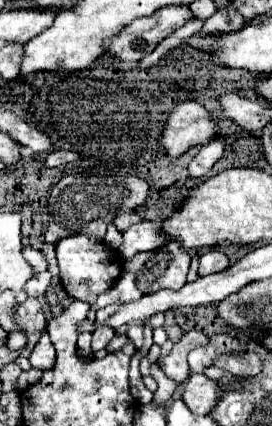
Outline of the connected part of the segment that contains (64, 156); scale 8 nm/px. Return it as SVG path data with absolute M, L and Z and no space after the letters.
M54 150L54 152L50 152L50 154L46 156L44 166L54 168L54 166L62 166L62 164L72 162L72 160L78 160L78 158L80 158L80 156L78 156L76 152L68 152L68 150Z

